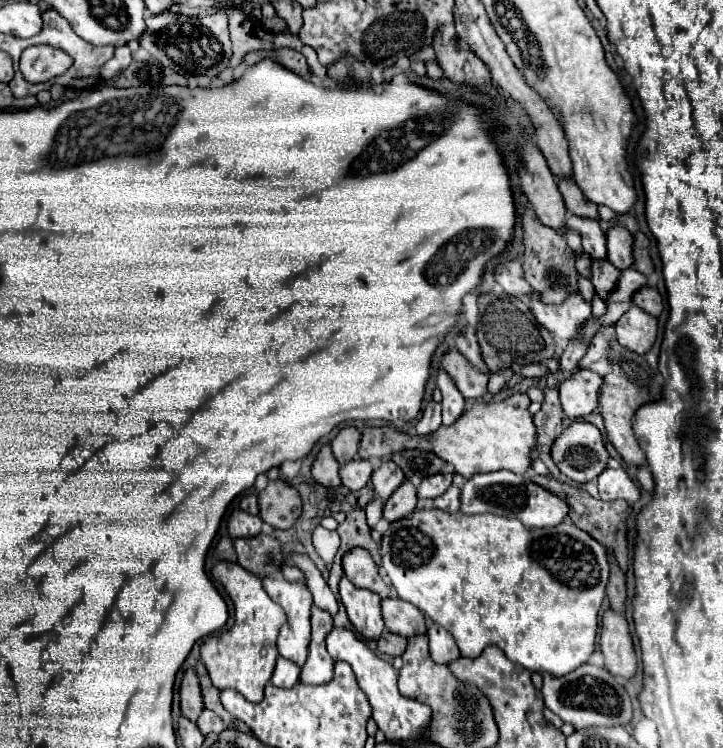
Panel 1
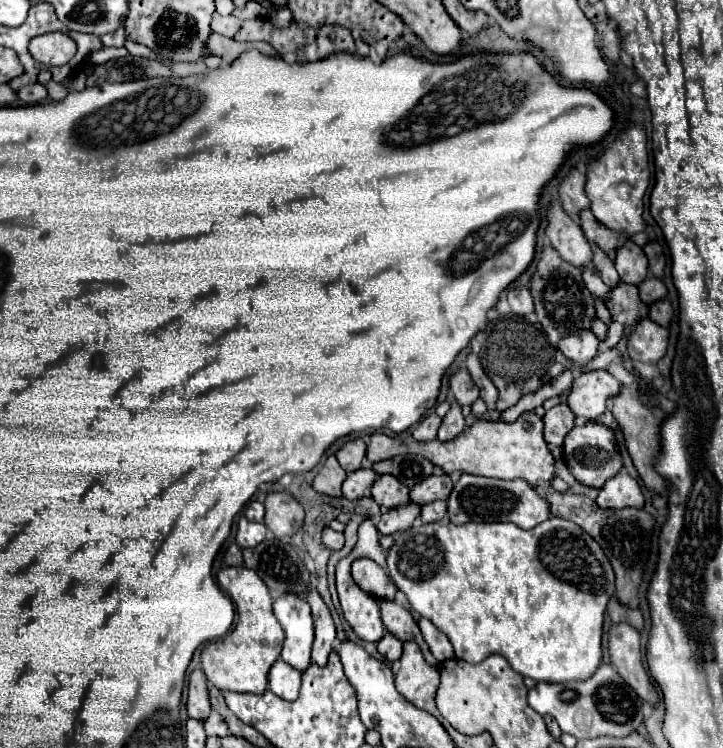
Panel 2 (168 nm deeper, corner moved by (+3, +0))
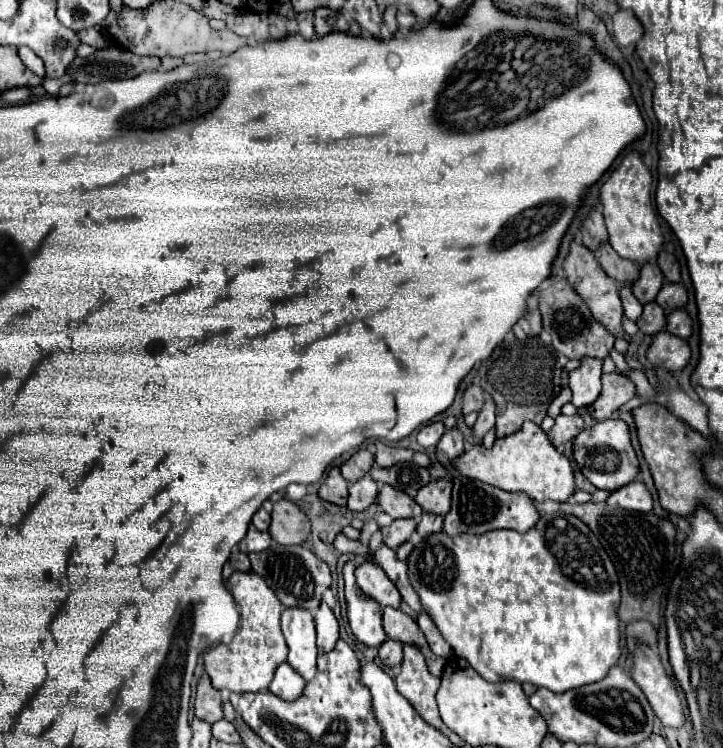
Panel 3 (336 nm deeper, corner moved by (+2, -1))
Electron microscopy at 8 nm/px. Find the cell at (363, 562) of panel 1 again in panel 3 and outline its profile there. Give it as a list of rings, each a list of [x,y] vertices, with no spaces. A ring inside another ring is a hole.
[[[363,561],[355,569],[355,577],[357,577],[357,585],[363,589],[363,593],[373,597],[379,605],[399,609],[401,595],[379,565],[375,565],[371,561]]]

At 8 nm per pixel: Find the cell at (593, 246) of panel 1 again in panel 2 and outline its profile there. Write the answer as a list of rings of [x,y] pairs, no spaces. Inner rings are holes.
[[[594,248],[594,266],[604,284],[608,284],[610,288],[614,288],[614,284],[618,284],[620,276],[618,276],[614,264],[610,262],[610,258],[604,252],[600,252],[600,248]]]

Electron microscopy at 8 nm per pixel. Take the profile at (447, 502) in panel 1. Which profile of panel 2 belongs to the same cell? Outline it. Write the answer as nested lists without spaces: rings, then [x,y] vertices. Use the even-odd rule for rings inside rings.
[[[438,500],[438,502],[430,502],[422,506],[422,522],[430,524],[430,522],[442,522],[446,520],[446,502]]]

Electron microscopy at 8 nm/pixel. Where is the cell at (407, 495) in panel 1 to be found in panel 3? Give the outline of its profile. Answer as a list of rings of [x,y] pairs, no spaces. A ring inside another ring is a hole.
[[[395,519],[389,527],[381,529],[383,543],[391,549],[397,549],[401,543],[405,543],[411,537],[415,527],[417,527],[415,519]]]

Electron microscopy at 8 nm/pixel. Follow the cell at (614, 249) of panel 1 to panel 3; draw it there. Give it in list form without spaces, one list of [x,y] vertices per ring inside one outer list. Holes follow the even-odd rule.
[[[647,261],[639,267],[639,277],[635,279],[635,285],[631,285],[631,291],[641,303],[655,301],[655,293],[659,293],[663,281],[665,279],[663,279],[661,271],[657,269],[657,265]]]

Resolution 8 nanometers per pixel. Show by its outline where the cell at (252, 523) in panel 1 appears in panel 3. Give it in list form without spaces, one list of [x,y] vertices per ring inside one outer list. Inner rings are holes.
[[[249,525],[249,531],[245,535],[245,539],[239,543],[239,549],[243,553],[251,553],[251,551],[263,551],[267,549],[271,543],[271,535],[267,531],[259,531],[253,525]]]

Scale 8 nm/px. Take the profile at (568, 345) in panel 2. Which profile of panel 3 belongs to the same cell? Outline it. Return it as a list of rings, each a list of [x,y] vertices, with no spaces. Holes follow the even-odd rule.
[[[587,355],[579,361],[579,367],[569,373],[569,387],[573,391],[571,403],[577,409],[587,409],[599,395],[601,369],[603,369],[603,359]]]

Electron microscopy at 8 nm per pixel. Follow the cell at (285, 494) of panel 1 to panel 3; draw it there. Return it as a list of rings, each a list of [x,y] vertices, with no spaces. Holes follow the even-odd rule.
[[[281,499],[273,505],[269,533],[279,545],[301,545],[309,535],[309,519],[293,501]]]

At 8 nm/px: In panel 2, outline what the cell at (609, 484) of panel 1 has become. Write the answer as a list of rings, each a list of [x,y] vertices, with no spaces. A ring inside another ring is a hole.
[[[620,472],[618,476],[610,478],[600,490],[596,502],[600,508],[644,508],[640,484],[628,476],[628,472]]]

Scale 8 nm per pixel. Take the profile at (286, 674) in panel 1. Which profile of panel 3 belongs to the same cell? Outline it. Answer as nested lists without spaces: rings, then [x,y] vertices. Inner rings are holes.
[[[281,663],[269,685],[269,691],[285,701],[295,701],[301,697],[303,687],[305,687],[305,679],[295,669],[291,669],[289,663]]]

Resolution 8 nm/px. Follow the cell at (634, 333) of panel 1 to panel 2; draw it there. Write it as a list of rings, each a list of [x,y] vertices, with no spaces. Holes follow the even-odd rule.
[[[644,318],[640,324],[634,326],[634,332],[630,334],[628,354],[632,360],[658,364],[658,360],[668,350],[668,338],[670,338],[670,332],[666,328]]]

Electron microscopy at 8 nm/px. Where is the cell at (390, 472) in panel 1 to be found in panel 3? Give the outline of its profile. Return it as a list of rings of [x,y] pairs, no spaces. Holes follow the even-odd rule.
[[[383,485],[383,489],[377,495],[377,503],[393,519],[403,519],[403,517],[417,519],[423,513],[423,509],[415,503],[415,499],[411,499],[407,493],[403,493],[391,485]]]

